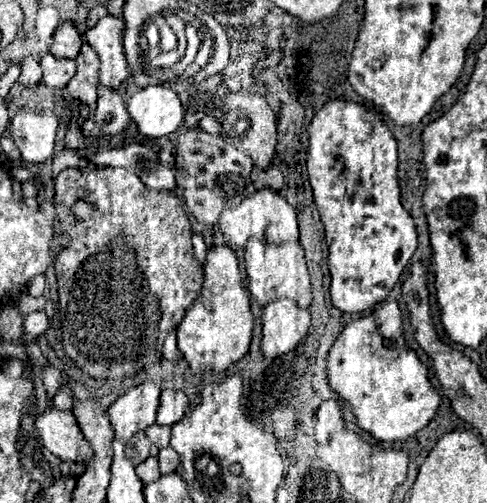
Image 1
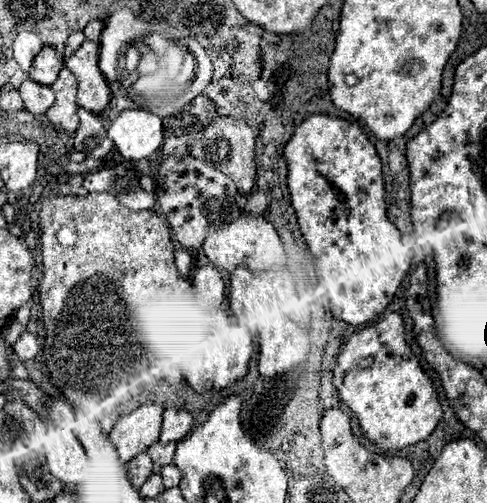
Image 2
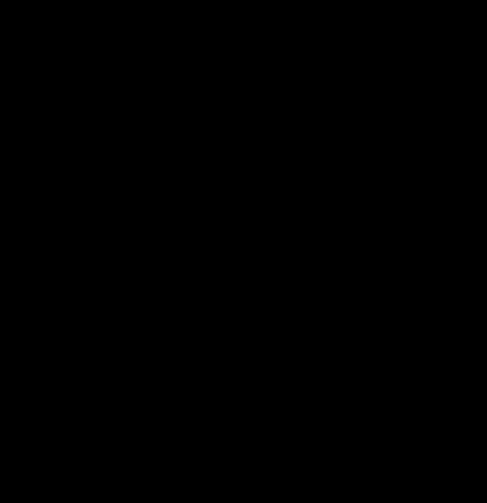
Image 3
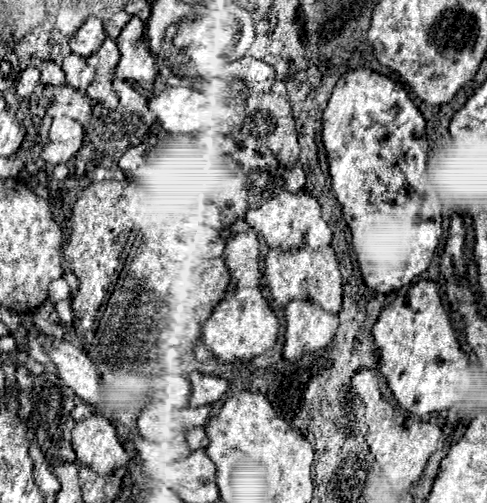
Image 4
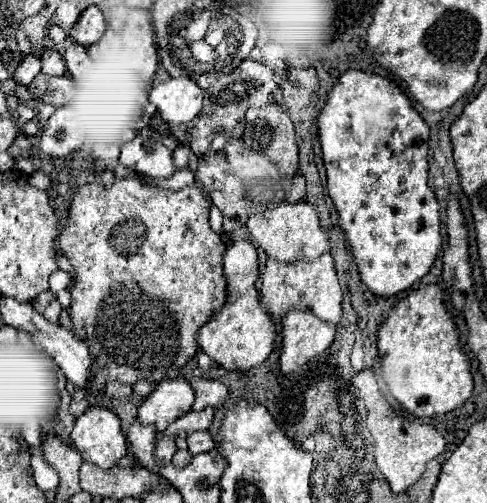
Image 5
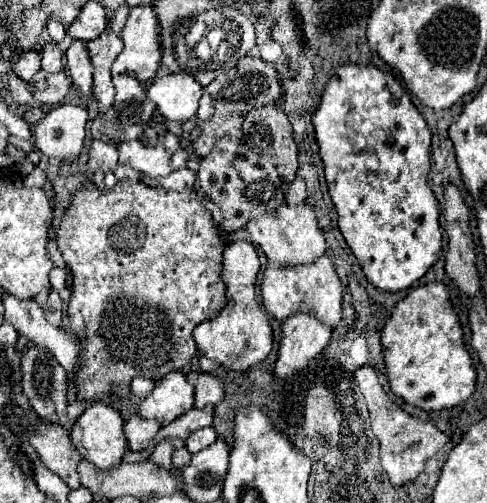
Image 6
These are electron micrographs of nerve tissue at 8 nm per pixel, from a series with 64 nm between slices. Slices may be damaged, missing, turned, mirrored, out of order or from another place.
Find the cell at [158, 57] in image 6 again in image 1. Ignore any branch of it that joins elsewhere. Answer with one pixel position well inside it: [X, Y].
[107, 38]

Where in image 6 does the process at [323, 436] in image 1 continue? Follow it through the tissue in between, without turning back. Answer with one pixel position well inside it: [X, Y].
[406, 443]

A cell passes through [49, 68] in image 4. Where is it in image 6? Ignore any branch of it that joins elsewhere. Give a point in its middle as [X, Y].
[52, 55]

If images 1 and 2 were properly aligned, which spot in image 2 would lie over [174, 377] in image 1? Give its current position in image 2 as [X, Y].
[175, 397]

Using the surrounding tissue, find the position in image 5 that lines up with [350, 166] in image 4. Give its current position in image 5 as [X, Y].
[349, 173]

